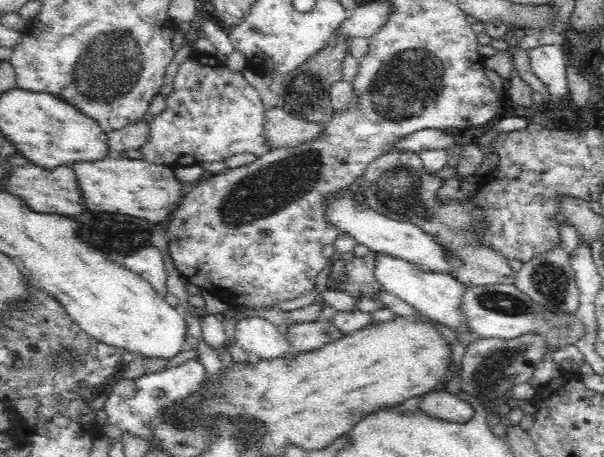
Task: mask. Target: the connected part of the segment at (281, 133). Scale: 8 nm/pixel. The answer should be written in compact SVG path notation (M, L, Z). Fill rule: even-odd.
M279 106L267 108L263 120L261 139L269 149L301 145L321 129L321 124L293 117Z

